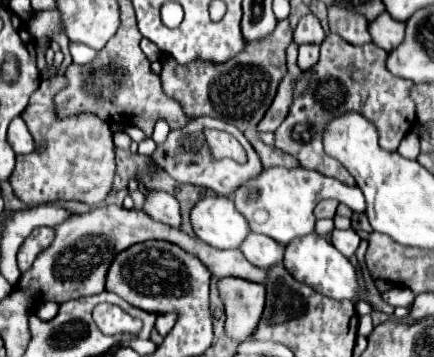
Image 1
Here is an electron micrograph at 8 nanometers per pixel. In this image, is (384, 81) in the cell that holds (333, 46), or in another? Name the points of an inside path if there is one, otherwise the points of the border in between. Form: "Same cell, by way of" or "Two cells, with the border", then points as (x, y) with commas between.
Same cell, by way of (359, 75)

